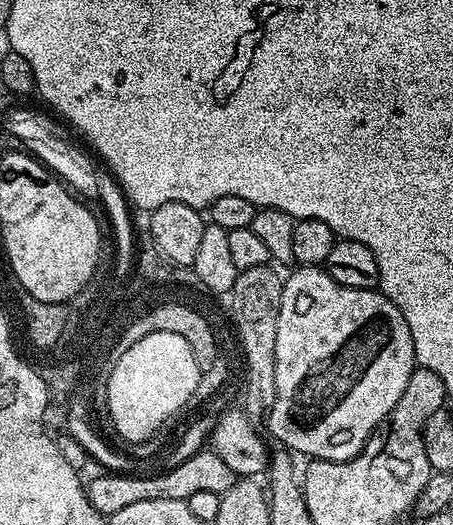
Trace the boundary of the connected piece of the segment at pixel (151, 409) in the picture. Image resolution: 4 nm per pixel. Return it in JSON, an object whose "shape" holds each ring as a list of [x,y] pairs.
{"shape":[[[165,330],[145,335],[124,352],[121,359],[117,360],[117,365],[113,367],[112,374],[109,375],[108,387],[105,390],[105,398],[107,397],[105,413],[112,417],[110,428],[118,431],[126,442],[147,442],[163,427],[170,416],[183,413],[182,409],[189,405],[198,381],[197,361],[194,359],[193,351],[190,350],[189,343],[181,335]]]}

